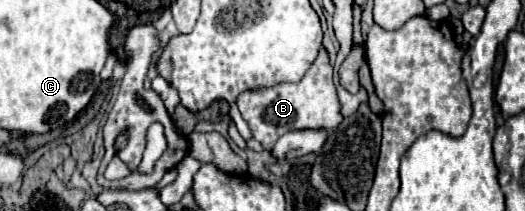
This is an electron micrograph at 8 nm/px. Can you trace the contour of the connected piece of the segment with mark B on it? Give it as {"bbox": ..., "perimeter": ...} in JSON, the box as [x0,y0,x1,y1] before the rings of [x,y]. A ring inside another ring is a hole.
{"bbox":[238,49,342,151],"perimeter":[[[320,49],[318,59],[306,71],[302,81],[298,83],[280,83],[272,89],[258,89],[258,91],[244,91],[238,97],[238,109],[244,121],[250,125],[252,135],[256,141],[262,143],[266,151],[270,151],[280,139],[280,135],[298,129],[326,129],[332,131],[342,123],[340,115],[340,101],[336,95],[336,87],[332,81],[332,65],[324,49]]]}

